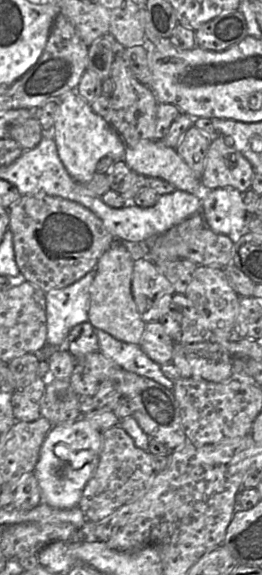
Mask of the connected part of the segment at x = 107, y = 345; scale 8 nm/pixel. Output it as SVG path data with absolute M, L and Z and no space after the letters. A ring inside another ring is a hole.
M96 329L99 342L99 351L123 369L150 378L167 389L174 387L174 381L167 378L161 366L153 361L139 344L131 344L116 339L109 333Z

